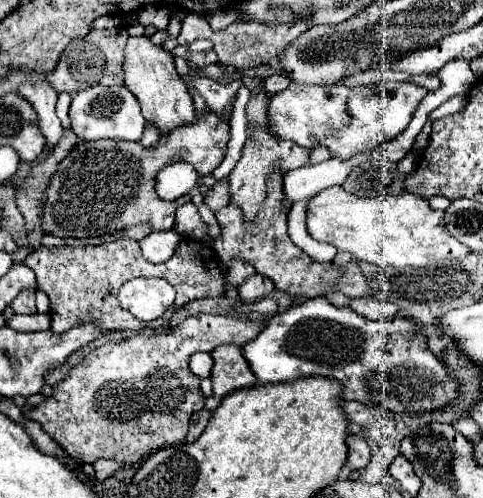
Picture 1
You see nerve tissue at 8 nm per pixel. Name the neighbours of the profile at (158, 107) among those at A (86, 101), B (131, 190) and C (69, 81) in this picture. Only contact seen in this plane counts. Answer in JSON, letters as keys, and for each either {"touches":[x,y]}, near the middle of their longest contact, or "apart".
{"A":{"touches":[138,103]},"B":{"touches":[180,127]},"C":{"touches":[123,61]}}

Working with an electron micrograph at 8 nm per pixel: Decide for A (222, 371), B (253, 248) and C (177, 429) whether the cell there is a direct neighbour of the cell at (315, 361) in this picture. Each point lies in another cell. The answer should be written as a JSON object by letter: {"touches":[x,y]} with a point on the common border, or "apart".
{"A":{"touches":[248,365]},"B":{"touches":[314,297]},"C":{"touches":[256,335]}}

